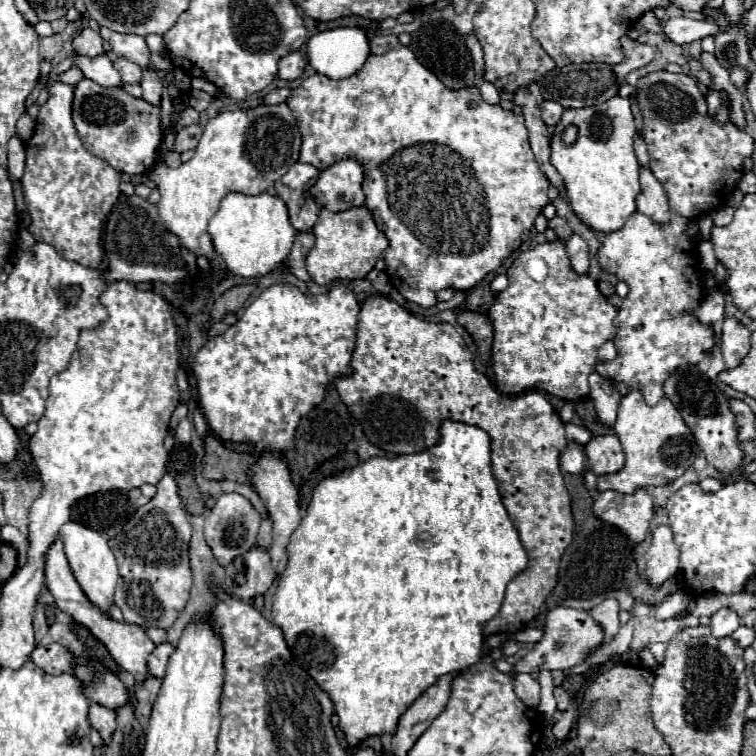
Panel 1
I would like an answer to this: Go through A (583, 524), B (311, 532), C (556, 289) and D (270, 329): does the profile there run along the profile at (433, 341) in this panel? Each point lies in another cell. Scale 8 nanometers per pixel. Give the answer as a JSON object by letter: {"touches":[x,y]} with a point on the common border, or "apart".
{"A":{"touches":[572,535]},"B":{"touches":[498,493]},"C":{"touches":[514,394]},"D":{"touches":[354,346]}}

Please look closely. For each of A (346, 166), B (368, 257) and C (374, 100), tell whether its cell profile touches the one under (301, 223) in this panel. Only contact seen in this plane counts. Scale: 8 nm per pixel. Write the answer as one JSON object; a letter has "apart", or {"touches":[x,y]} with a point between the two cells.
{"A":{"touches":[312,195]},"B":{"touches":[316,219]},"C":{"touches":[310,163]}}

